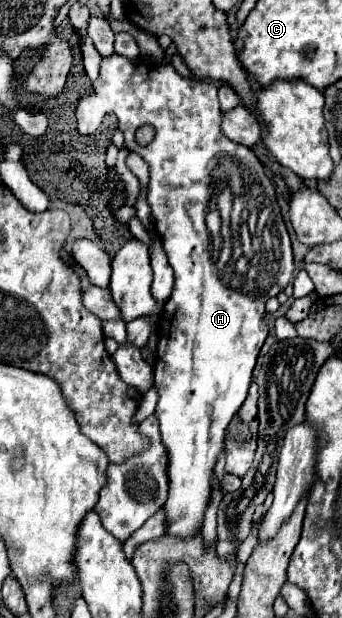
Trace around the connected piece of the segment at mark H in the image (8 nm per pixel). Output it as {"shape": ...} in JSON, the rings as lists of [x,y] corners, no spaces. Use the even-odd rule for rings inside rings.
{"shape":[[[111,54],[101,62],[101,74],[93,82],[93,94],[83,98],[77,108],[77,130],[81,134],[93,134],[101,124],[105,114],[115,114],[119,120],[119,130],[125,136],[125,144],[129,150],[137,152],[149,166],[149,186],[147,186],[147,204],[151,208],[151,216],[155,220],[155,230],[163,242],[169,266],[175,272],[175,286],[171,298],[165,302],[161,320],[159,320],[159,346],[157,346],[157,362],[155,370],[155,388],[159,392],[159,408],[155,408],[155,416],[159,420],[161,442],[167,450],[169,466],[169,498],[163,506],[167,536],[193,538],[201,532],[203,514],[211,502],[213,490],[213,470],[217,458],[225,446],[225,428],[241,408],[247,398],[247,390],[251,384],[251,372],[257,360],[257,354],[267,338],[267,322],[265,322],[265,302],[289,284],[293,274],[293,250],[283,218],[275,218],[279,226],[279,250],[283,250],[283,262],[279,262],[279,274],[275,274],[275,286],[267,290],[267,294],[239,294],[239,290],[231,290],[231,286],[223,286],[223,278],[219,278],[219,270],[215,270],[215,262],[211,260],[211,240],[205,226],[207,204],[211,196],[211,172],[219,166],[223,156],[233,156],[241,164],[251,168],[251,194],[255,198],[263,198],[263,206],[271,206],[275,210],[275,190],[269,176],[263,170],[263,164],[243,144],[231,142],[221,132],[221,110],[217,100],[217,86],[211,82],[187,80],[177,74],[171,64],[161,64],[157,68],[147,66],[143,60],[127,60],[119,54]],[[141,124],[151,124],[155,128],[155,138],[149,146],[139,146],[135,142],[135,130]]]}

